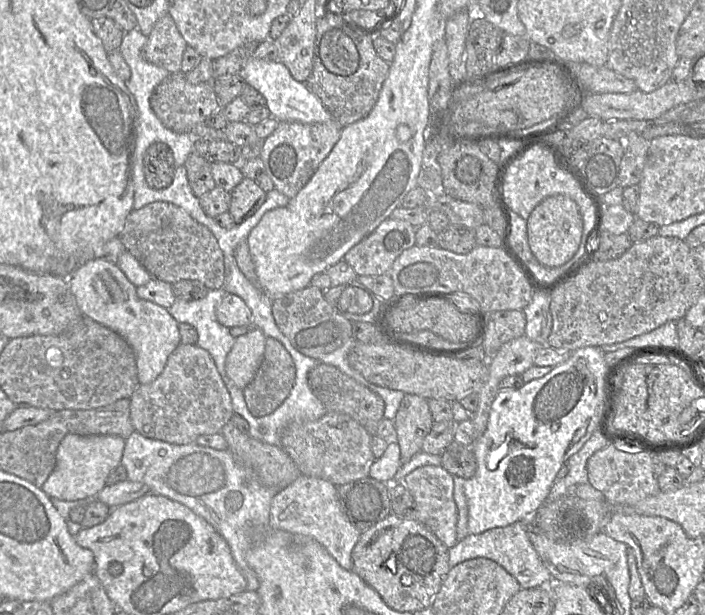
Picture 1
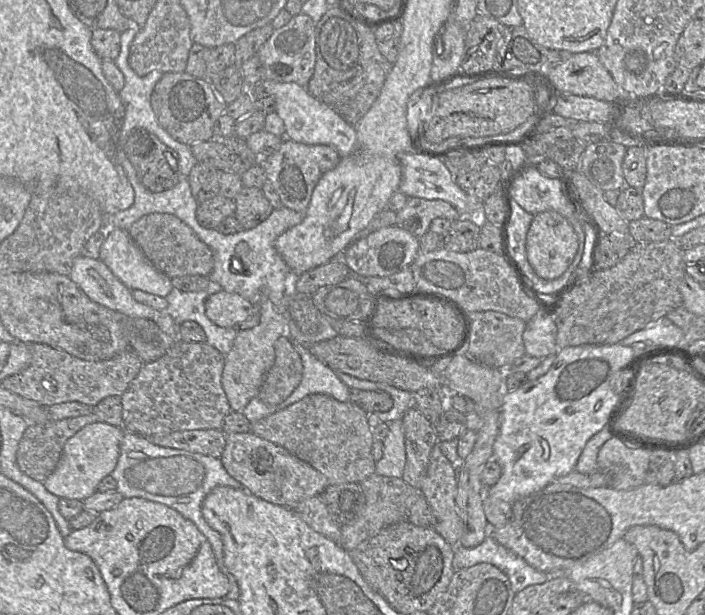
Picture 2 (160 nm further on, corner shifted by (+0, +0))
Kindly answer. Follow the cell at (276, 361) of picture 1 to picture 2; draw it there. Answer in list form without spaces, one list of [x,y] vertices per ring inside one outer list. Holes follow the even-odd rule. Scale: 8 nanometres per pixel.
[[[287,335],[276,340],[274,350],[275,361],[265,375],[257,395],[266,405],[282,403],[299,385],[303,373],[301,358]]]

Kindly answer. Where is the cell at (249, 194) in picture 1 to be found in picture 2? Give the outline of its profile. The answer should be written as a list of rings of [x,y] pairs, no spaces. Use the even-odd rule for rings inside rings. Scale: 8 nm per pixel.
[[[243,186],[234,201],[236,204],[234,216],[243,230],[255,228],[266,220],[274,210],[262,189],[257,187]]]

